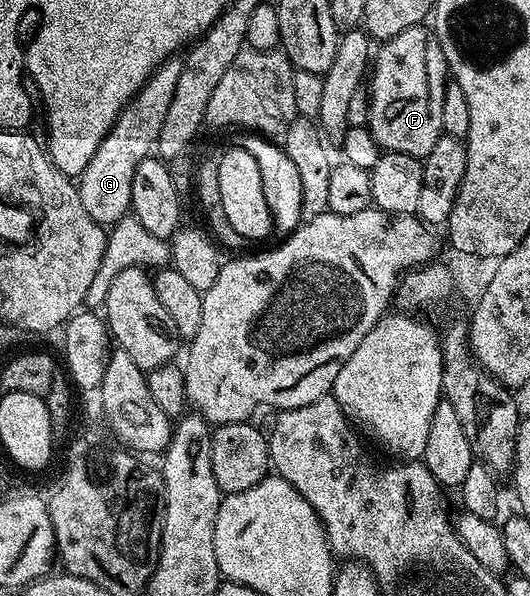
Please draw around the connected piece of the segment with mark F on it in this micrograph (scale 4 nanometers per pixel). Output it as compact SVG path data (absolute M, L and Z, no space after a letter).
M419 25L409 27L396 37L385 40L382 47L377 48L372 59L372 74L368 79L368 94L370 97L370 122L368 124L372 137L377 141L382 151L408 153L412 157L423 160L428 153L432 153L432 145L444 133L442 118L444 117L444 93L448 82L448 68L446 58L440 49L438 39L433 30Z

